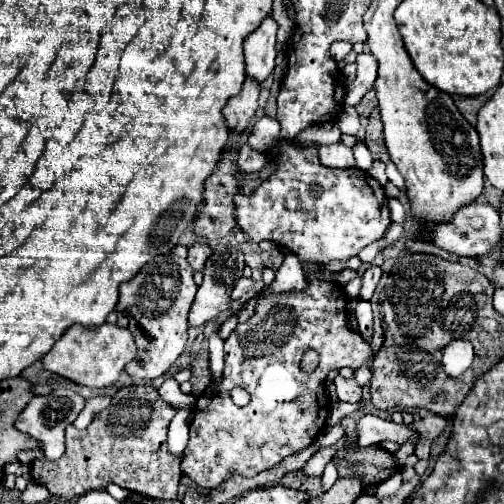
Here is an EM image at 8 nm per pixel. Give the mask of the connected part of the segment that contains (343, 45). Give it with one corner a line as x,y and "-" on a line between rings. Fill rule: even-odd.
333,42
333,44
331,44
331,56
333,56
337,62
341,62
341,60
349,54
349,50
351,50
351,44
349,44
349,42

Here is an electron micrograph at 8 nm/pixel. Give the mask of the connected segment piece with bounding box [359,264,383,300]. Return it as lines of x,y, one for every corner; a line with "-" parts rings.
371,264
371,266
365,270
365,274
363,274
363,286
361,286
359,298
371,300
371,296
373,296
373,292
375,292
377,284
379,284
379,280
381,280
381,274
383,274
381,266
375,266
375,264

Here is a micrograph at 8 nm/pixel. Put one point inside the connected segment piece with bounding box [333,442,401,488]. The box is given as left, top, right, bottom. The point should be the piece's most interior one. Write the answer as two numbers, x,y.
376,465

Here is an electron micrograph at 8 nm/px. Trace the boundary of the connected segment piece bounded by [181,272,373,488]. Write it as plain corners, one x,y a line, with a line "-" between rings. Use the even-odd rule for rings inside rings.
313,272
307,274
305,290
259,298
255,314
247,322
237,324
237,328
225,340
223,380
219,384
209,384
209,388
197,398
189,428
189,444
181,460
183,474
187,474
201,488
217,488
231,474
255,476
261,470
273,468
283,458
307,448
315,440
329,416
329,406
325,400
327,374
331,370
339,370
341,366
357,370
373,360
371,346
361,338
361,334
355,334
349,328
347,304
349,298
341,286
319,280
-
307,350
315,350
319,354
319,366
313,374
303,374
299,368
299,362
-
233,386
241,386
251,394
251,402
245,408
239,408
233,404
233,400
227,400

